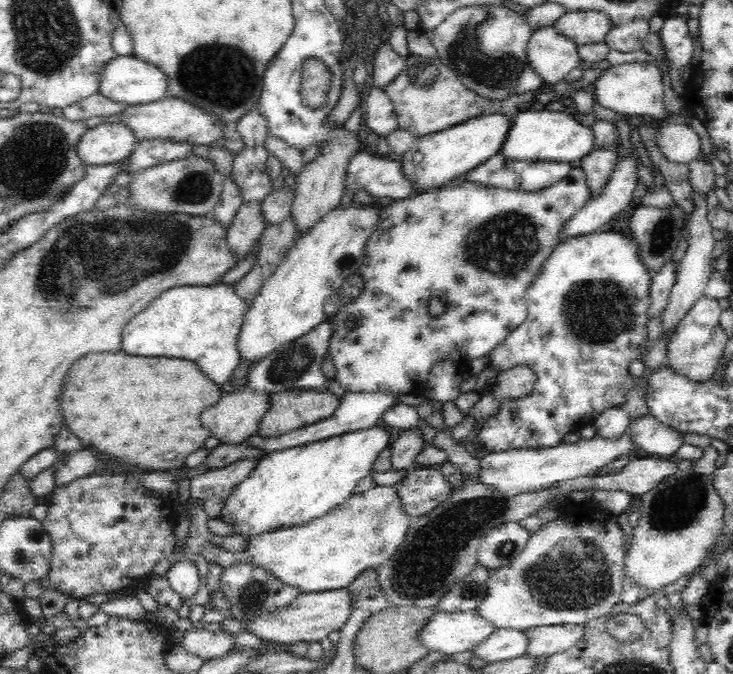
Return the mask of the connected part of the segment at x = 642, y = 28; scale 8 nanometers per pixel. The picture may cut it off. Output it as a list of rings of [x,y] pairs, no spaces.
[[[636,18],[632,22],[620,24],[612,27],[605,36],[605,42],[609,48],[618,50],[618,52],[632,52],[641,50],[643,40],[649,33],[649,24],[641,18]]]

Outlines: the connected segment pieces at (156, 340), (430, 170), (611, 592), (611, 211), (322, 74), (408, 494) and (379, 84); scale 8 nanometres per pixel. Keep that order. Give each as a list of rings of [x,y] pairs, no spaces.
[[[223,282],[205,287],[170,288],[158,300],[154,300],[142,314],[131,317],[128,326],[121,331],[121,351],[130,356],[168,356],[194,360],[198,368],[202,368],[202,373],[221,386],[228,382],[242,360],[242,354],[238,353],[238,336],[249,304],[250,301],[237,295],[232,284]]]
[[[487,113],[486,116],[472,117],[468,122],[464,121],[463,124],[444,131],[418,137],[414,144],[401,154],[402,172],[413,184],[413,188],[429,191],[442,187],[500,153],[512,123],[513,118],[505,113]]]
[[[570,491],[564,501],[560,504],[559,517],[551,520],[549,523],[542,525],[538,530],[531,532],[529,539],[526,541],[525,549],[515,559],[511,560],[502,569],[489,570],[489,577],[487,580],[486,596],[480,602],[480,606],[474,611],[476,614],[485,617],[489,620],[496,629],[514,628],[518,630],[526,630],[537,626],[548,625],[570,625],[578,624],[585,625],[589,620],[604,616],[610,613],[616,604],[621,602],[622,596],[622,582],[624,582],[624,559],[626,551],[623,549],[625,544],[625,537],[622,530],[618,526],[616,519],[618,515],[613,515],[611,512],[601,512],[597,510],[592,503],[592,492],[573,492]]]
[[[620,155],[606,186],[600,190],[598,196],[591,197],[586,205],[583,205],[568,220],[562,230],[560,242],[565,241],[566,237],[582,236],[594,232],[596,228],[606,224],[616,212],[624,210],[624,206],[628,206],[630,202],[636,202],[634,189],[638,179],[634,159]]]
[[[308,57],[301,68],[301,99],[306,105],[318,108],[326,102],[330,90],[330,71],[324,61]]]
[[[417,466],[394,486],[401,497],[401,508],[416,517],[428,514],[452,496],[454,486],[445,482],[434,468]]]
[[[389,42],[381,43],[372,58],[374,86],[380,89],[388,86],[406,66],[406,61],[406,57],[398,55]]]

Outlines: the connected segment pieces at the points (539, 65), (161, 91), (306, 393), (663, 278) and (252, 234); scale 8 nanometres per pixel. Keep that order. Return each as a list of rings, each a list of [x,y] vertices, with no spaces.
[[[543,25],[532,32],[527,44],[527,59],[547,86],[568,79],[568,74],[578,68],[581,60],[577,44],[553,25]]]
[[[116,56],[101,70],[99,93],[104,98],[109,98],[127,106],[148,104],[167,95],[169,88],[168,78],[160,68],[140,60],[136,56]]]
[[[294,390],[270,395],[270,410],[258,428],[260,436],[282,436],[286,432],[330,418],[339,408],[340,399],[327,390]]]
[[[673,260],[666,262],[651,278],[649,286],[650,304],[648,307],[648,319],[653,320],[656,314],[660,314],[666,308],[669,296],[675,283],[677,267]]]
[[[243,202],[227,228],[229,248],[237,252],[237,256],[246,256],[261,239],[267,225],[260,203]]]

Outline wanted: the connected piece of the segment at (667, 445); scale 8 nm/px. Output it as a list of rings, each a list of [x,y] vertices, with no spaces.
[[[652,413],[640,415],[629,422],[627,432],[636,449],[643,450],[648,457],[671,460],[678,448],[685,443],[682,433],[663,425]]]

